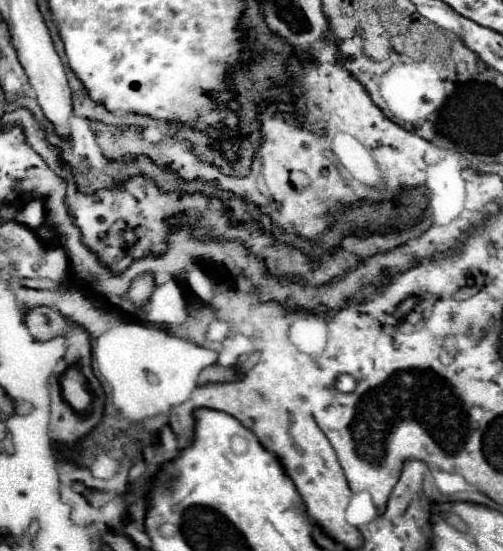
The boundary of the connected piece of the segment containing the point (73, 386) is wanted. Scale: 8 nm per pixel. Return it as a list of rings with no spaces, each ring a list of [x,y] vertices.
[[[70,368],[62,378],[62,396],[66,398],[66,402],[78,410],[78,412],[86,412],[92,404],[92,392],[86,388],[86,380],[84,376],[76,370]]]

